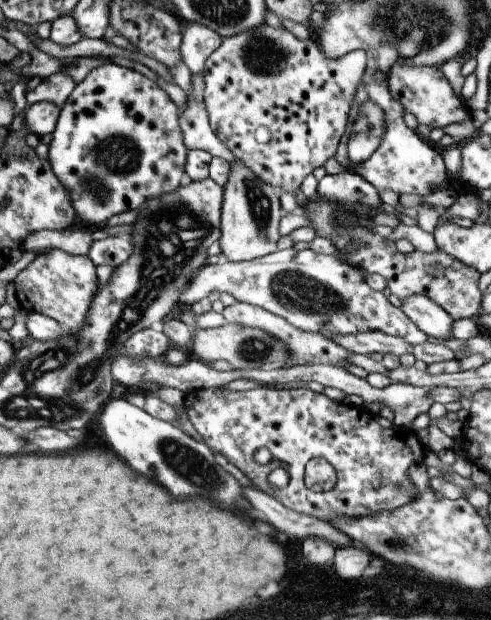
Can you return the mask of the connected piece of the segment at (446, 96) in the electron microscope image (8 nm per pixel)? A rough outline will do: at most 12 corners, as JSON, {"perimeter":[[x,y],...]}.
{"perimeter":[[400,63],[389,91],[431,129],[468,119],[438,66]]}

